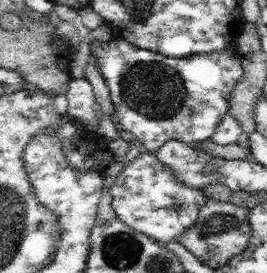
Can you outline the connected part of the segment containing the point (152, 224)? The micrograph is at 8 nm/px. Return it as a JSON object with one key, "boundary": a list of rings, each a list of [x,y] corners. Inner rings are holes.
{"boundary":[[[150,152],[141,153],[128,166],[125,166],[116,177],[114,184],[111,185],[109,192],[113,197],[113,210],[119,220],[137,232],[144,233],[152,240],[166,244],[171,240],[176,240],[180,234],[191,230],[196,225],[198,210],[206,204],[208,198],[202,189],[190,188],[180,183],[176,175],[168,167],[164,167],[158,161],[158,157]]]}

